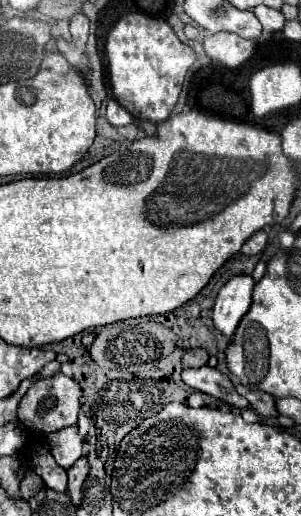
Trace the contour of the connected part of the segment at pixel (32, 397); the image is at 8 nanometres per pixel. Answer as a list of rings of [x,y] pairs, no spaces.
[[[58,372],[50,378],[40,378],[32,382],[28,392],[22,396],[18,404],[18,420],[34,432],[42,432],[42,434],[56,432],[60,428],[76,424],[76,416],[80,410],[80,398],[82,398],[82,388],[66,374]]]

